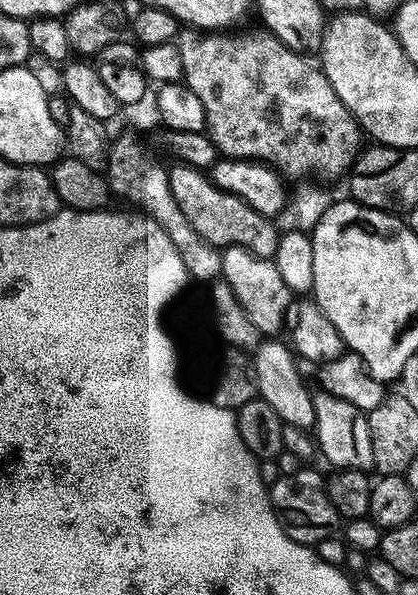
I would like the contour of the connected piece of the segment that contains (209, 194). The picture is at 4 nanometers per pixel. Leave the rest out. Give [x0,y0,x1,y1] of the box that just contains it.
[169,161,280,259]

